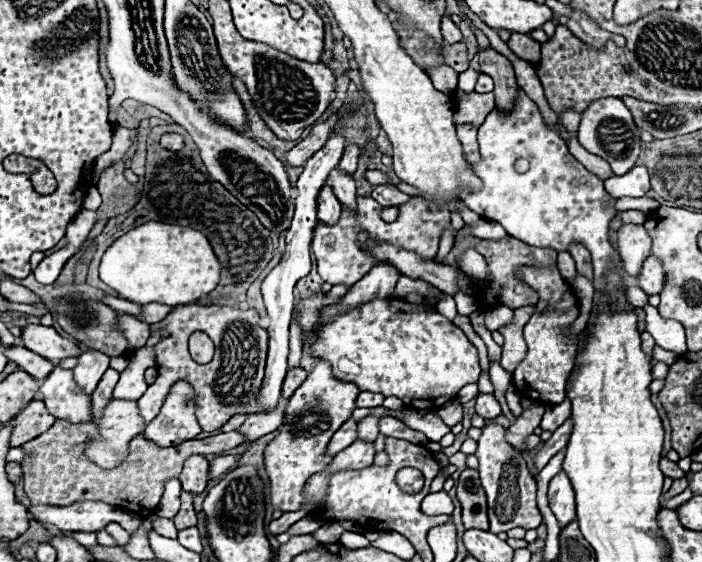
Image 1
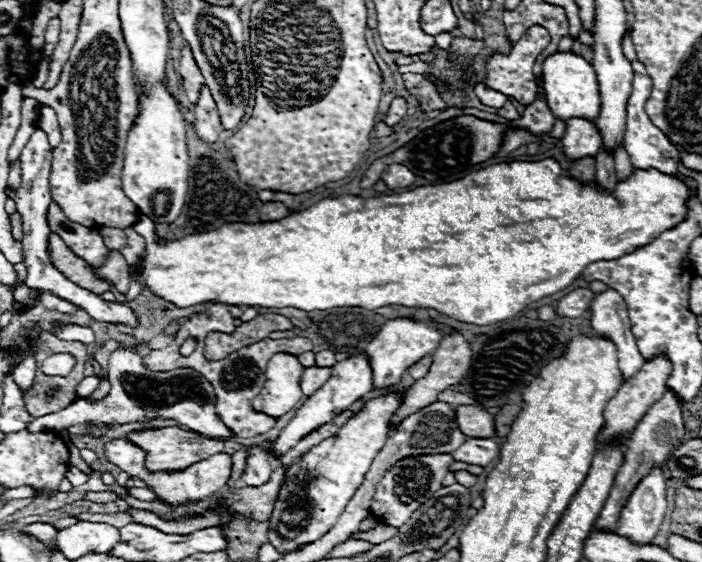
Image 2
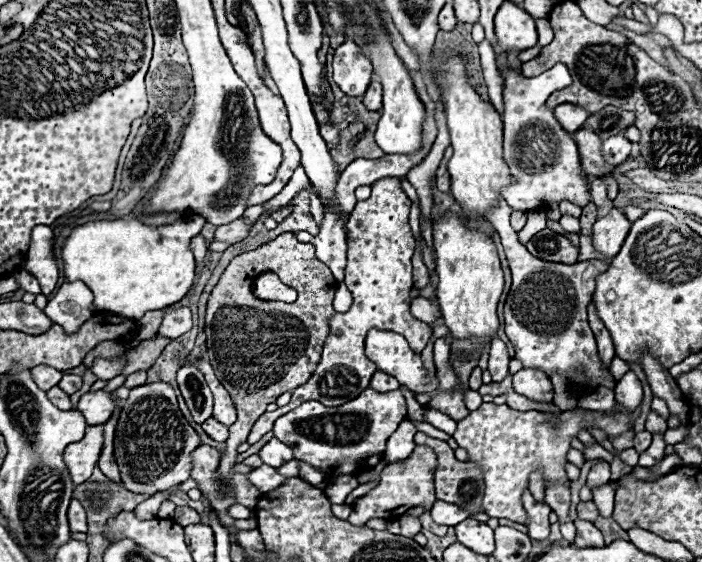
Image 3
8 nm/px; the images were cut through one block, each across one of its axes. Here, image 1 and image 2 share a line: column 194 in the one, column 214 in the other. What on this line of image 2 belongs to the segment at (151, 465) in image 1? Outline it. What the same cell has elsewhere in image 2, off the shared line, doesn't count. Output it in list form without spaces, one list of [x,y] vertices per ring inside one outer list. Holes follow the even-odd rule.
[[[176,426],[170,428],[160,428],[160,430],[146,430],[146,432],[134,432],[128,436],[128,440],[136,446],[140,446],[144,452],[148,452],[146,456],[146,466],[148,470],[184,470],[190,464],[196,464],[198,460],[204,460],[206,456],[214,456],[218,452],[222,452],[222,442],[206,438],[202,434],[196,432],[186,432],[180,430]]]

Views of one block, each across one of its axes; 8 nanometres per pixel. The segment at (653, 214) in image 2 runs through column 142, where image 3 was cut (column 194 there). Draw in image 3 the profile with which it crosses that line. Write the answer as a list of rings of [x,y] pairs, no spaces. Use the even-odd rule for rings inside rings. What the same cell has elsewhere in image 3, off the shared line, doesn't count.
[[[192,214],[166,226],[146,226],[136,218],[88,222],[72,230],[62,248],[66,280],[82,280],[94,292],[94,306],[138,320],[148,310],[162,310],[180,302],[196,278],[190,240],[198,236],[204,218]]]

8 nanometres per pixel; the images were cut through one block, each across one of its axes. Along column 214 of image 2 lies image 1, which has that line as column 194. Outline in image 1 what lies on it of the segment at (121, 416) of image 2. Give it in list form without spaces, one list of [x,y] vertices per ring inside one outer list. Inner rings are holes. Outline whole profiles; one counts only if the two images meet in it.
[[[178,382],[170,390],[156,420],[146,426],[144,438],[164,448],[194,440],[202,432],[194,414],[194,402],[192,386],[188,382]]]

